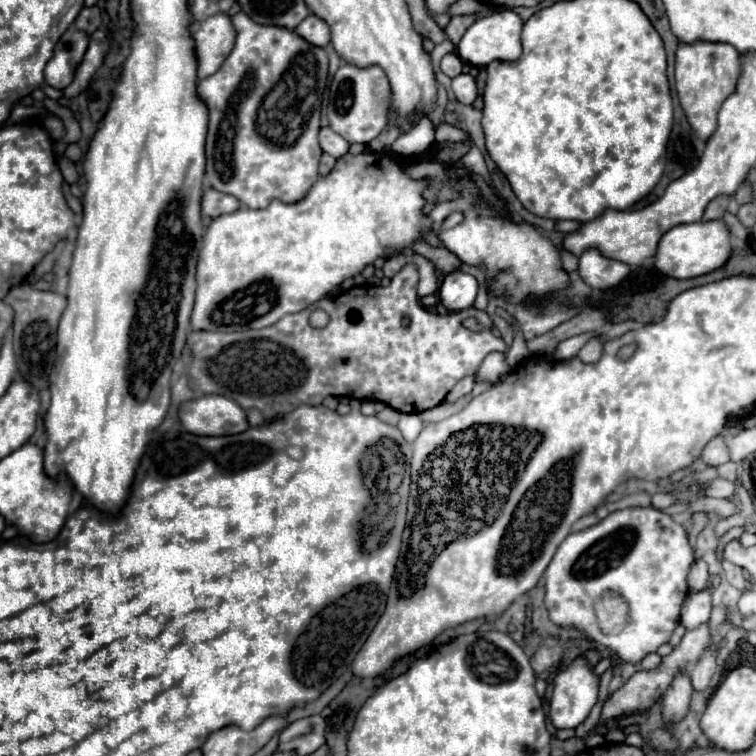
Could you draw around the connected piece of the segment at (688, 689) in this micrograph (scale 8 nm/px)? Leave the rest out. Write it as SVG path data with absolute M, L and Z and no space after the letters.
M688 671L678 673L678 677L674 677L674 681L670 683L670 689L666 689L664 699L662 699L664 721L678 721L686 715L692 691L694 689L692 689L690 677L688 677Z

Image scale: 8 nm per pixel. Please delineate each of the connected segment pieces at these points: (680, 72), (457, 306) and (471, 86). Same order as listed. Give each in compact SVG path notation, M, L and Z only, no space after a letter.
M696 41L692 45L678 45L676 51L676 91L680 107L686 113L686 119L694 133L706 141L714 133L718 105L734 93L734 81L738 81L740 55L732 45L726 43L704 43Z
M464 271L448 273L440 285L440 301L448 311L462 311L474 305L478 281Z
M462 73L462 75L458 75L458 77L452 79L452 91L454 91L454 95L456 95L456 99L458 99L460 103L470 105L470 103L474 103L474 99L476 99L476 95L478 95L476 79L474 79L472 75Z

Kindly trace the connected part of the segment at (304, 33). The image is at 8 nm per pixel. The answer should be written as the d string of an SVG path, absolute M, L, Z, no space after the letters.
M310 13L306 17L306 21L302 21L302 25L298 25L298 29L294 29L300 37L304 37L308 43L316 45L316 47L326 47L330 43L330 29L328 25L316 17L314 13Z

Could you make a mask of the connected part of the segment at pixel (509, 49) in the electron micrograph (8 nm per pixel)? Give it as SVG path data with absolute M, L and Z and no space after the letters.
M502 9L496 13L484 15L484 17L476 19L472 23L472 27L468 27L464 37L460 39L458 55L476 67L486 67L490 61L496 61L496 59L516 61L522 55L520 33L522 33L522 19L512 9Z

